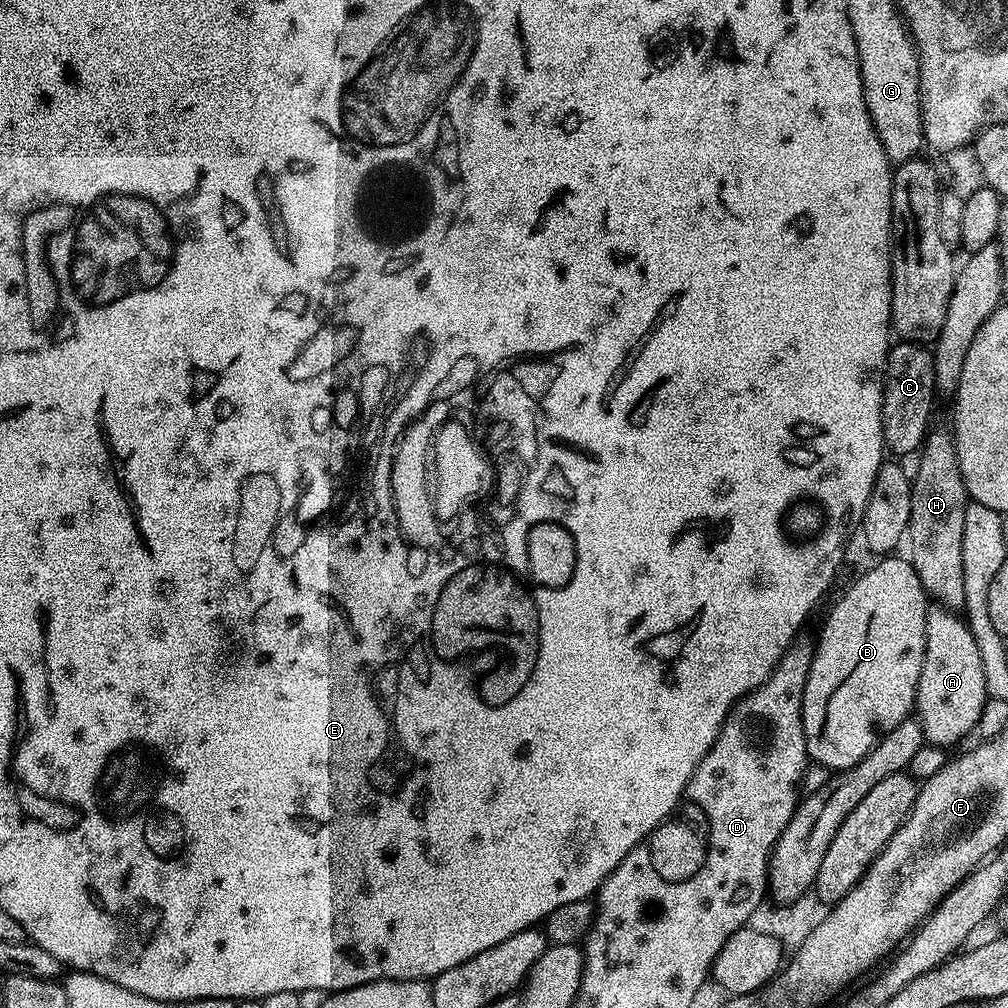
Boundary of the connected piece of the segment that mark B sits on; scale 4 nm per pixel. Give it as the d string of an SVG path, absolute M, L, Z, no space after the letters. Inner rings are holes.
M900 554L880 558L848 589L824 620L820 641L815 641L812 664L804 683L802 726L811 763L839 774L852 768L882 737L913 715L918 678L922 678L922 658L926 654L926 614L930 597L924 591L912 562Z

